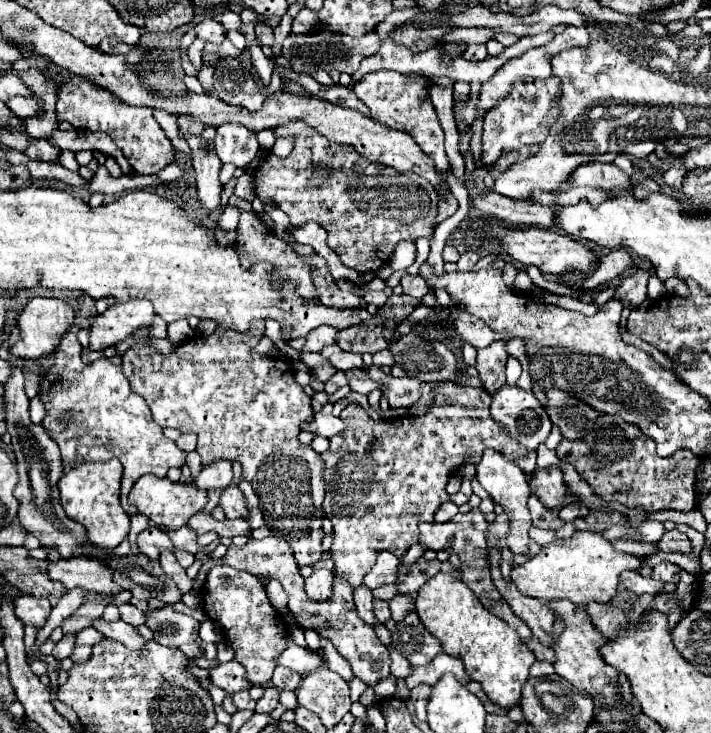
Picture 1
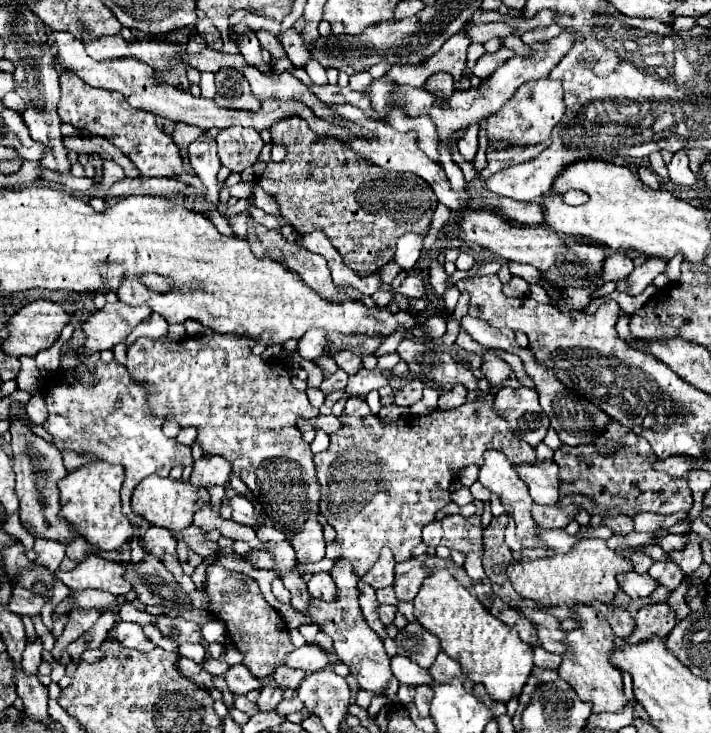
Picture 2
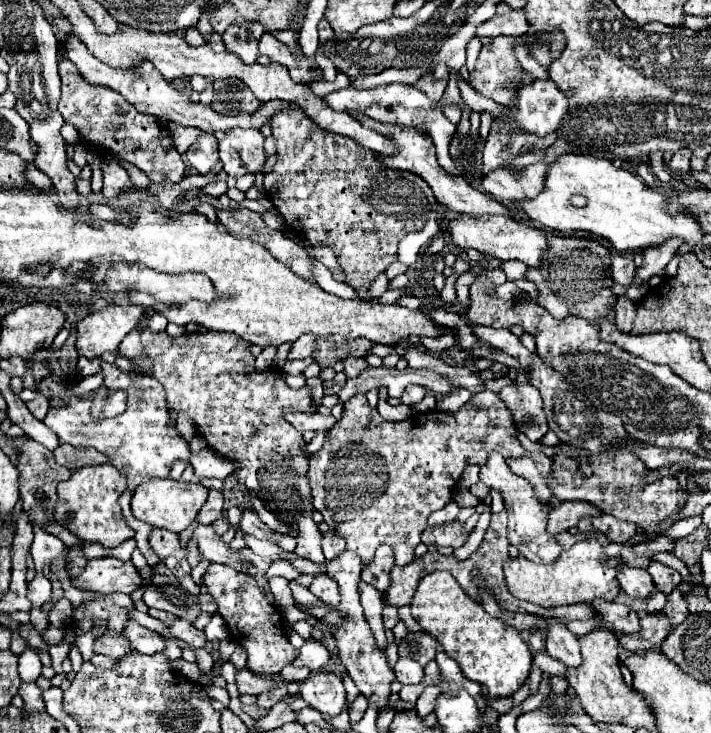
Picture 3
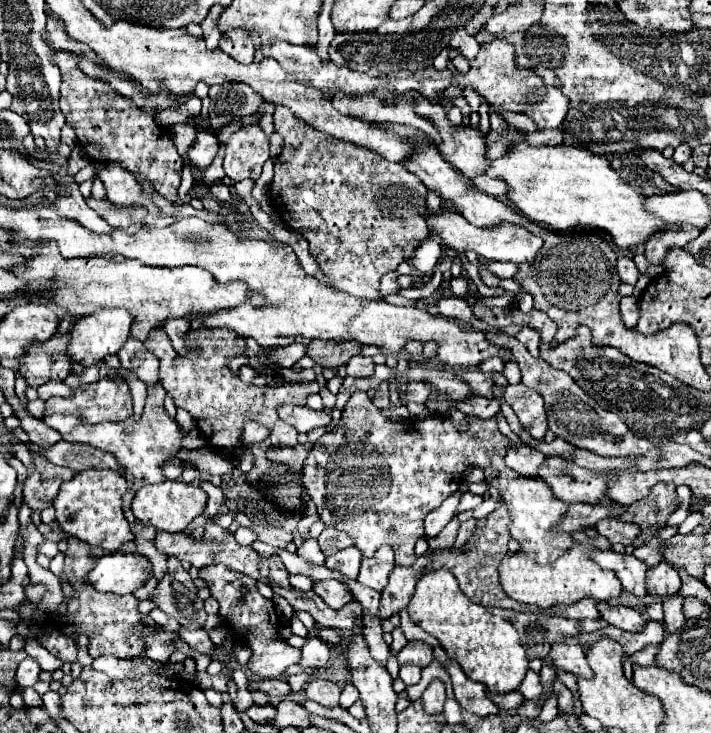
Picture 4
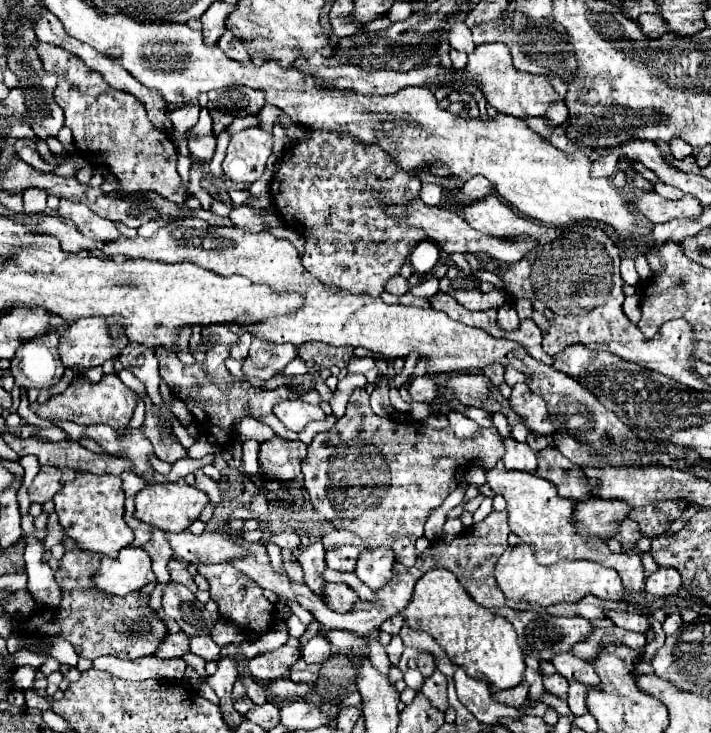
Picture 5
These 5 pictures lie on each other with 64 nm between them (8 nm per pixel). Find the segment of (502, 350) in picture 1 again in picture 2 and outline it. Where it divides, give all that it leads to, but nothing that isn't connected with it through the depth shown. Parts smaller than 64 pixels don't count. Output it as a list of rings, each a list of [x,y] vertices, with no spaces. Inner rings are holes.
[[[488,352],[488,354],[484,354],[482,372],[490,384],[500,384],[502,380],[506,380],[510,376],[510,366],[506,362],[502,362],[498,356],[494,356],[494,352]]]

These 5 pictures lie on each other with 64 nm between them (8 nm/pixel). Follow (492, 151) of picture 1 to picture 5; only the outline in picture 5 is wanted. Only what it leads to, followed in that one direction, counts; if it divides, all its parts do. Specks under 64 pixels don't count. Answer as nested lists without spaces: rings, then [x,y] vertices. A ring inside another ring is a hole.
[[[562,100],[554,102],[554,104],[548,108],[548,114],[546,114],[544,118],[546,118],[552,126],[560,126],[562,122],[568,120],[568,108],[566,108],[566,104],[564,104]]]

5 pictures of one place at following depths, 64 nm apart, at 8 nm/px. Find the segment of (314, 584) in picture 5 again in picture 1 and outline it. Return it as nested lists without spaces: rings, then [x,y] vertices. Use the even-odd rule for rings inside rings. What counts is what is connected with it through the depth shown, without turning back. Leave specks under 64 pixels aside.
[[[256,320],[248,332],[216,328],[216,332],[210,336],[200,334],[184,344],[178,344],[170,354],[160,354],[148,344],[134,344],[122,356],[122,368],[132,388],[150,406],[152,418],[162,428],[178,428],[180,432],[194,432],[198,436],[196,452],[202,456],[202,466],[212,464],[220,456],[226,456],[230,462],[238,462],[242,466],[242,478],[254,488],[260,500],[264,522],[270,526],[272,534],[284,538],[292,546],[298,566],[310,566],[324,554],[324,462],[320,460],[320,454],[298,440],[298,434],[300,424],[314,418],[314,410],[310,406],[310,396],[300,384],[296,384],[288,362],[278,362],[252,352],[262,336],[264,322]]]

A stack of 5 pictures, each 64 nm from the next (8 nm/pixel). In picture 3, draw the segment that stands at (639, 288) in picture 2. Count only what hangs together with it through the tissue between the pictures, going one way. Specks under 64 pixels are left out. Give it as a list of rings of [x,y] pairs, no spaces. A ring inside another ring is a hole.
[[[668,240],[668,244],[660,244],[660,248],[644,250],[644,264],[636,270],[634,282],[648,282],[652,276],[664,272],[666,264],[674,258],[676,250],[680,248],[680,240]]]

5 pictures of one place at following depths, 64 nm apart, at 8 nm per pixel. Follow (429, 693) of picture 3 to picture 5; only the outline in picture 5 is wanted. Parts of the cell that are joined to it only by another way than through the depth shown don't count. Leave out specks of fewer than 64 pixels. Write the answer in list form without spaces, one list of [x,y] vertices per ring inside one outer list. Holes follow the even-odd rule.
[[[436,670],[422,686],[422,694],[432,702],[432,706],[436,706],[440,712],[448,710],[448,696],[446,696],[446,686],[448,686],[448,678]]]

